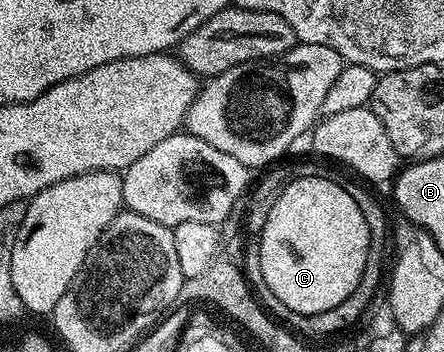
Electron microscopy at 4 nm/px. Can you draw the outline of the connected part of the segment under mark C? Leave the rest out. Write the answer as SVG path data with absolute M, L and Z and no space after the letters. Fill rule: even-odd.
M309 178L309 182L288 182L289 190L279 192L281 202L277 202L277 206L271 204L273 214L267 216L265 246L259 248L261 266L265 266L267 285L273 286L277 299L287 304L291 312L322 314L335 308L335 304L343 304L343 300L355 292L367 264L368 224L361 222L361 214L357 214L353 200L337 190L337 182L329 186L332 180L317 182L317 178Z

